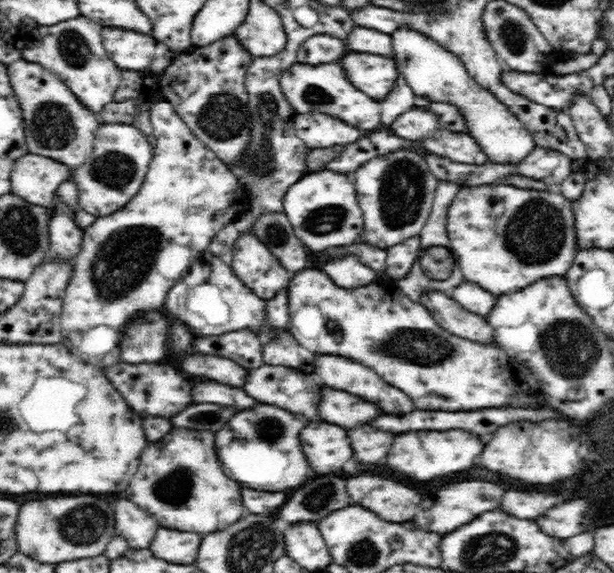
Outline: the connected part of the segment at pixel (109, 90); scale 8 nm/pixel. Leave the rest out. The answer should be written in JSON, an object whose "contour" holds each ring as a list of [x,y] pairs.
{"contour":[[[88,17],[62,21],[52,26],[36,26],[25,32],[27,38],[22,57],[31,63],[46,67],[78,96],[87,110],[99,113],[114,99],[114,93],[122,82],[122,70],[109,59],[102,44],[102,25]]]}

